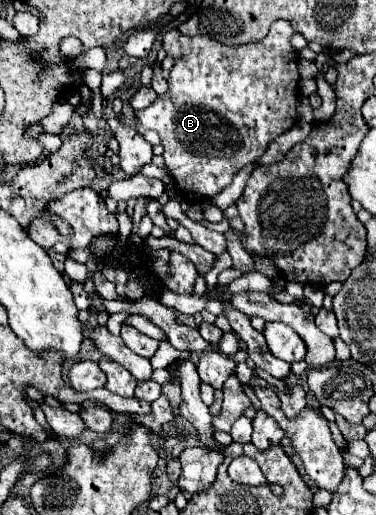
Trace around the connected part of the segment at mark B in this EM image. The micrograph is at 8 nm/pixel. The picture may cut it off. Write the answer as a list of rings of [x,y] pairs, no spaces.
[[[278,19],[262,41],[244,47],[226,47],[210,37],[184,37],[178,29],[170,29],[164,35],[162,49],[174,59],[168,93],[146,109],[136,111],[136,121],[146,129],[158,131],[164,145],[164,161],[176,179],[180,195],[188,199],[208,199],[220,193],[244,165],[260,157],[278,135],[296,123],[300,75],[298,51],[290,43],[294,33],[296,31],[288,21]]]

